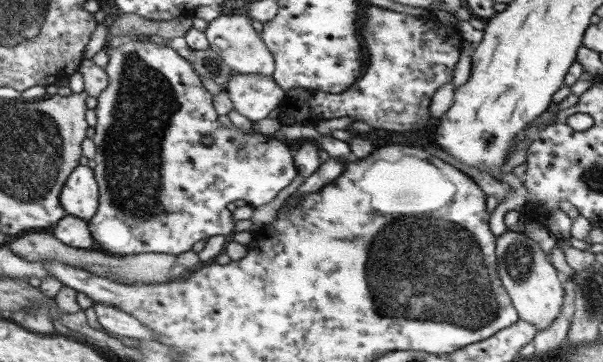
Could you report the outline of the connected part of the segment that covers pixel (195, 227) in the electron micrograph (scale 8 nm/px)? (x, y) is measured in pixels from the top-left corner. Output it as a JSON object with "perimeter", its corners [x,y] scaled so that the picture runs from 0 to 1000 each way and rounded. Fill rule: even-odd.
{"perimeter":[[[224,99],[217,108],[202,105],[202,119],[177,127],[179,171],[174,177],[172,199],[179,213],[176,243],[159,265],[161,287],[156,298],[159,337],[154,348],[156,370],[153,392],[158,403],[156,481],[161,511],[163,550],[161,580],[149,608],[144,608],[144,627],[156,663],[159,682],[181,702],[227,704],[229,699],[279,699],[292,707],[300,696],[313,693],[318,677],[332,663],[345,660],[350,652],[368,649],[370,655],[385,644],[388,610],[385,588],[375,575],[376,564],[405,555],[416,575],[431,572],[451,558],[458,536],[474,519],[491,486],[491,461],[484,439],[484,406],[458,384],[451,373],[434,373],[423,362],[400,367],[388,345],[365,345],[358,334],[358,309],[352,296],[350,260],[335,240],[328,207],[320,199],[318,177],[299,157],[292,141],[269,122],[255,122],[240,105]],[[335,381],[352,381],[352,395],[338,401]]]}

